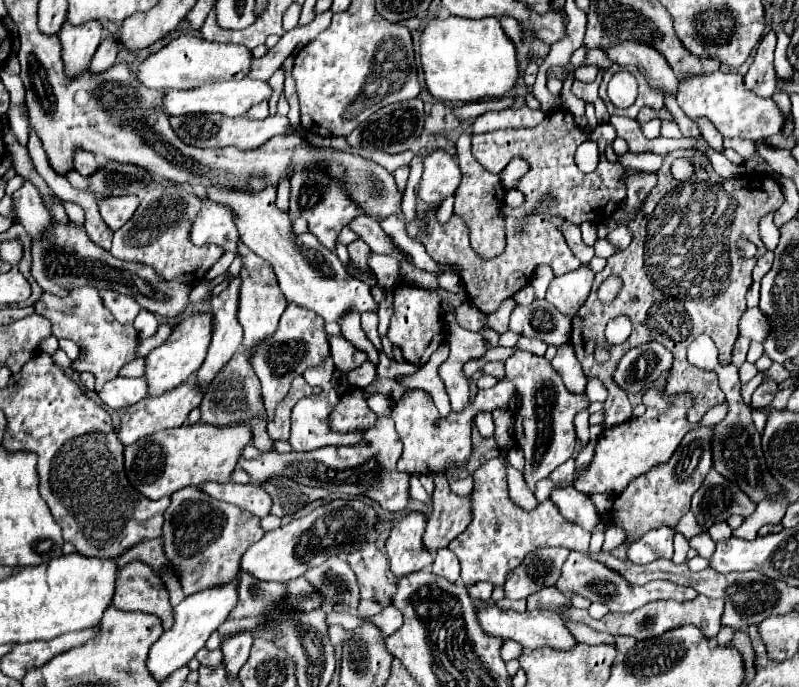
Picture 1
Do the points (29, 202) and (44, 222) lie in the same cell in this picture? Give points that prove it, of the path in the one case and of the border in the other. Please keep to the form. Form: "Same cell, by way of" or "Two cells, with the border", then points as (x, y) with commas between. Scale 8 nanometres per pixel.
Same cell, by way of (33, 214)

